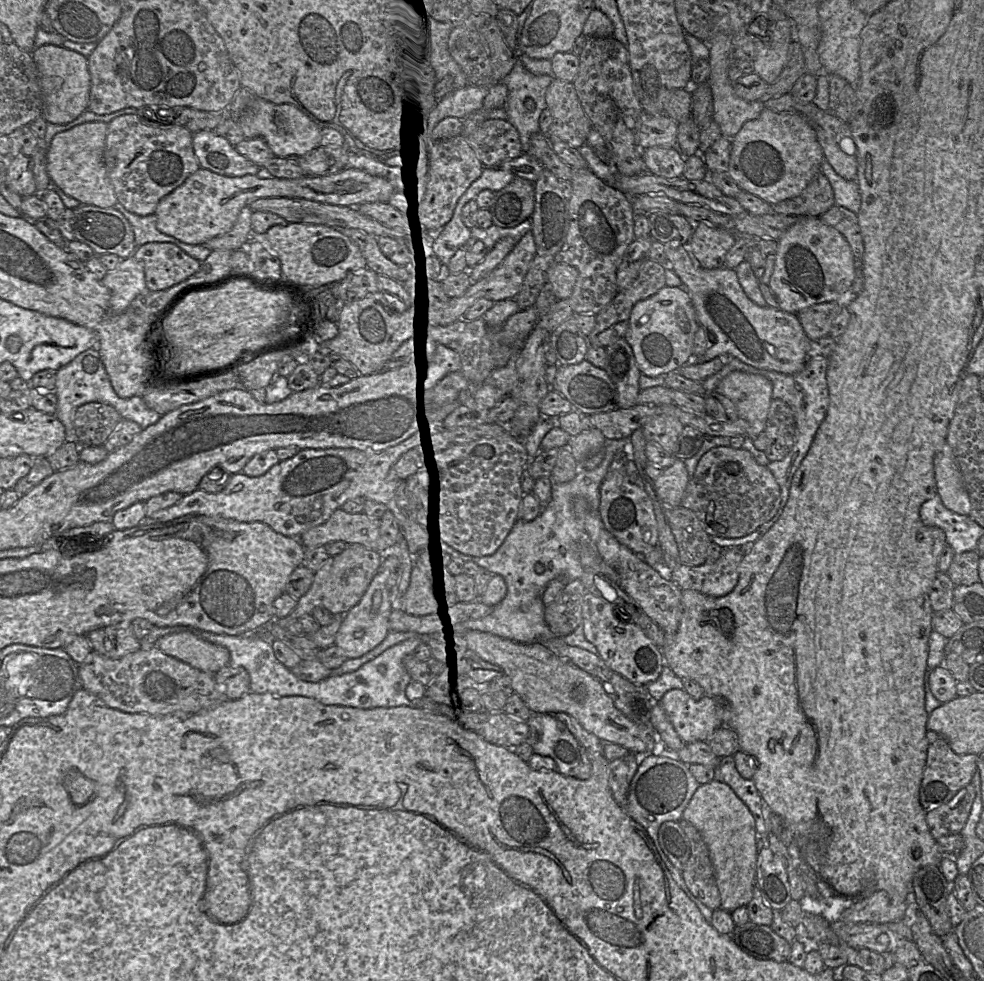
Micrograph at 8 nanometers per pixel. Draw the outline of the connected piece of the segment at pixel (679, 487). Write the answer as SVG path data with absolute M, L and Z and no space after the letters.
M677 459L653 481L653 489L663 509L681 506L689 479L684 461Z

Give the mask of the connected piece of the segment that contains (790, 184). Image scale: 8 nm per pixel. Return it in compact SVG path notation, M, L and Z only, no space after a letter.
M765 108L732 138L728 173L740 189L770 205L799 196L821 172L823 150L812 126L799 114Z

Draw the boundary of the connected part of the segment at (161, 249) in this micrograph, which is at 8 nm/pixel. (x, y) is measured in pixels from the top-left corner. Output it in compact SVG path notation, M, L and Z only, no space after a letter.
M168 242L138 246L133 256L143 264L149 291L166 290L185 281L199 270L201 263Z

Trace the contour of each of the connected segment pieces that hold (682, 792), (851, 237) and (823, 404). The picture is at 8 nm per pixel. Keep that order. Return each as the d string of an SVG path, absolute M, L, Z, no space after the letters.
M644 754L630 783L626 811L636 822L645 828L659 850L658 831L666 821L680 821L694 792L700 786L689 770L689 764L675 754Z
M834 205L819 217L824 224L834 227L845 237L855 261L861 265L864 255L864 244L857 214L842 206Z
M823 356L810 357L807 359L802 371L793 375L782 374L776 371L769 370L757 370L740 360L733 358L733 360L723 365L722 369L714 375L709 376L702 382L703 388L706 392L715 391L720 381L733 371L742 371L751 374L759 374L772 383L772 397L773 399L780 399L787 403L794 413L795 418L795 434L794 443L789 453L780 461L770 462L767 467L772 472L777 483L779 484L781 491L781 503L777 514L771 519L775 524L782 515L784 507L788 501L790 486L794 474L800 467L803 459L805 458L815 434L823 422L826 412L829 406L829 393L827 385L827 369L829 365L829 359Z

